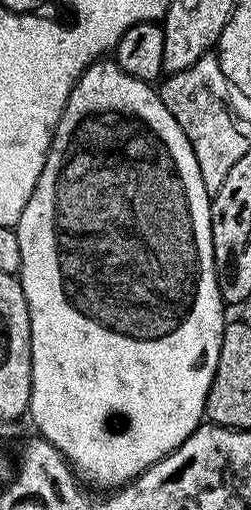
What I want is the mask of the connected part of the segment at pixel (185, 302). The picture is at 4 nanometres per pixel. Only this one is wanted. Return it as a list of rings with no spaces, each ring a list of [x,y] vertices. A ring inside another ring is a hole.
[[[106,57],[106,58],[103,58],[103,59],[102,59],[102,60],[101,60],[101,61],[95,61],[95,62],[93,62],[93,63],[91,63],[91,64],[90,64],[90,66],[89,66],[89,67],[87,67],[87,69],[86,69],[86,72],[84,72],[84,73],[83,73],[83,74],[82,74],[82,75],[81,75],[81,76],[80,76],[80,77],[79,77],[79,79],[78,79],[78,80],[76,80],[76,82],[75,82],[75,83],[74,83],[74,88],[73,88],[73,89],[72,89],[72,93],[71,93],[71,94],[70,94],[70,96],[69,96],[69,97],[68,97],[68,101],[67,101],[67,102],[66,102],[66,104],[65,104],[65,105],[64,105],[64,113],[63,113],[63,114],[62,114],[62,116],[61,116],[61,117],[60,117],[60,121],[59,121],[59,122],[58,122],[58,124],[57,124],[57,125],[56,125],[56,129],[55,129],[55,130],[54,130],[54,140],[53,140],[53,141],[51,141],[51,143],[50,143],[50,152],[49,152],[49,153],[48,153],[48,157],[47,157],[47,158],[46,158],[46,160],[45,160],[45,161],[44,161],[44,169],[43,169],[43,170],[42,170],[42,172],[41,172],[41,173],[40,173],[40,177],[39,177],[39,178],[38,178],[38,180],[37,180],[37,181],[36,181],[36,189],[35,189],[35,190],[34,190],[34,192],[33,192],[33,193],[32,193],[32,197],[31,197],[31,198],[30,198],[30,200],[29,200],[29,201],[28,201],[28,205],[24,205],[24,209],[23,209],[23,210],[22,210],[22,216],[21,216],[21,217],[20,217],[20,221],[19,221],[19,222],[18,222],[18,224],[16,224],[16,230],[17,230],[17,233],[18,233],[18,236],[19,236],[19,237],[20,237],[20,269],[19,269],[19,270],[18,270],[18,273],[17,273],[17,276],[16,276],[16,277],[17,277],[17,279],[18,279],[18,280],[20,280],[20,282],[22,282],[22,288],[23,288],[23,289],[24,289],[24,297],[25,297],[25,298],[26,298],[26,300],[27,300],[27,301],[28,301],[28,313],[29,313],[29,314],[30,314],[30,360],[31,360],[31,361],[32,361],[32,377],[31,377],[31,378],[30,378],[30,409],[29,409],[29,412],[28,412],[28,415],[29,415],[29,418],[31,418],[31,417],[32,417],[32,418],[34,418],[34,423],[35,423],[35,425],[36,425],[36,426],[38,426],[38,431],[37,431],[37,434],[38,434],[38,435],[39,435],[39,436],[41,436],[41,438],[44,438],[44,439],[47,439],[47,441],[48,441],[48,442],[49,442],[49,443],[50,443],[50,444],[52,444],[52,446],[53,446],[53,447],[54,447],[54,448],[55,448],[55,449],[57,449],[57,450],[58,450],[58,451],[59,451],[59,452],[60,452],[60,453],[61,453],[61,455],[63,455],[63,456],[64,456],[64,458],[66,458],[66,461],[67,461],[67,463],[69,463],[69,464],[70,464],[70,466],[71,466],[71,467],[73,467],[73,469],[74,469],[74,473],[75,473],[75,475],[77,475],[77,476],[78,476],[78,478],[79,478],[79,480],[81,480],[81,482],[82,482],[82,483],[83,483],[83,484],[86,484],[86,485],[89,485],[89,483],[91,483],[91,485],[92,485],[92,486],[94,486],[94,487],[91,487],[91,488],[94,488],[94,489],[113,489],[113,488],[116,488],[116,487],[120,487],[120,486],[122,486],[122,484],[123,484],[123,483],[128,483],[128,482],[130,482],[130,480],[132,480],[132,479],[134,479],[134,478],[135,478],[135,477],[136,477],[136,476],[138,476],[138,475],[139,475],[139,474],[140,474],[140,473],[144,473],[144,472],[145,472],[145,471],[147,471],[147,469],[148,469],[148,468],[149,468],[149,467],[150,467],[150,466],[152,466],[152,465],[153,465],[153,464],[154,464],[154,463],[155,463],[155,462],[156,462],[156,461],[160,461],[160,460],[161,460],[161,459],[163,459],[163,458],[164,458],[164,456],[165,456],[165,455],[167,455],[167,454],[168,454],[168,453],[172,453],[172,452],[173,452],[173,451],[174,451],[174,450],[176,450],[176,448],[178,448],[178,446],[180,446],[180,444],[182,444],[182,442],[184,442],[184,440],[186,440],[186,439],[187,439],[187,438],[188,438],[188,437],[189,437],[189,436],[190,436],[190,434],[191,434],[191,433],[192,433],[192,432],[194,432],[194,430],[195,430],[195,429],[197,429],[197,427],[200,427],[200,426],[202,426],[202,424],[203,424],[203,422],[204,422],[204,416],[205,416],[205,413],[206,413],[206,398],[207,398],[207,397],[208,397],[208,389],[209,389],[209,388],[210,388],[210,386],[211,386],[211,385],[212,385],[212,377],[213,377],[213,376],[214,376],[214,374],[215,374],[215,373],[216,373],[216,361],[220,361],[220,345],[221,345],[221,344],[222,344],[222,330],[223,330],[223,329],[224,329],[224,328],[226,328],[226,324],[227,324],[227,320],[226,320],[226,319],[225,319],[225,318],[223,318],[223,319],[222,319],[222,310],[224,310],[224,304],[223,304],[223,301],[222,301],[222,298],[221,298],[221,297],[220,297],[220,289],[219,289],[219,288],[218,288],[218,282],[217,282],[217,281],[216,281],[216,269],[215,269],[215,268],[214,268],[214,254],[213,254],[213,253],[212,253],[212,221],[211,221],[211,220],[210,220],[210,204],[211,204],[211,202],[212,202],[212,197],[211,197],[211,196],[210,196],[210,195],[209,195],[209,194],[208,194],[208,192],[206,192],[206,190],[205,190],[205,189],[204,189],[204,180],[203,180],[203,179],[201,179],[201,178],[200,178],[200,165],[196,165],[196,153],[192,153],[192,145],[188,145],[188,137],[184,137],[184,129],[180,129],[180,125],[176,125],[176,117],[172,117],[172,113],[168,113],[168,109],[167,109],[167,108],[166,108],[166,106],[165,106],[165,105],[164,105],[164,101],[163,101],[163,100],[162,100],[162,96],[161,96],[161,94],[159,94],[159,92],[158,92],[158,91],[157,91],[157,90],[155,90],[155,88],[154,88],[154,87],[153,87],[153,86],[151,86],[151,84],[149,84],[149,83],[145,83],[145,82],[144,82],[144,81],[140,81],[140,80],[139,80],[139,79],[137,79],[137,78],[136,78],[136,77],[132,77],[132,76],[131,76],[131,75],[129,75],[129,74],[128,74],[128,73],[124,73],[124,69],[120,69],[120,65],[119,65],[119,64],[118,64],[118,63],[116,63],[116,62],[114,62],[114,60],[113,60],[113,58],[110,58],[110,57]]]

